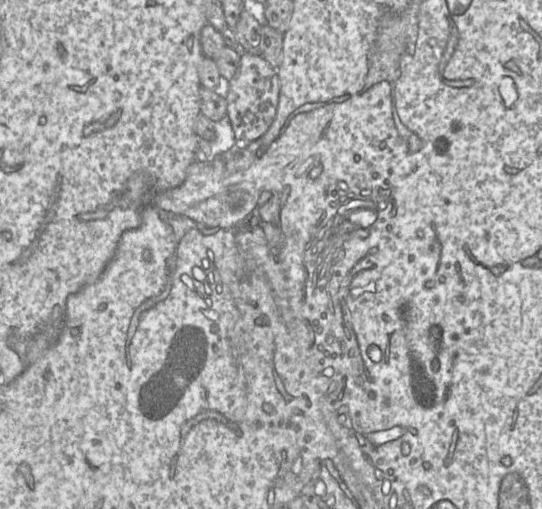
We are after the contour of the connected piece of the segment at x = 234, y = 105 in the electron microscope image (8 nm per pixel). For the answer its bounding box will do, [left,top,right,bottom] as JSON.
[221,51,280,142]

